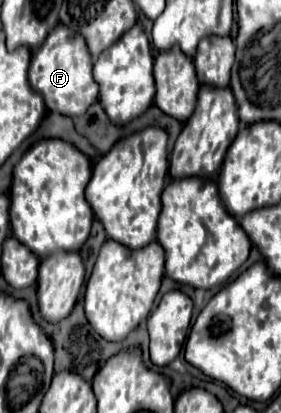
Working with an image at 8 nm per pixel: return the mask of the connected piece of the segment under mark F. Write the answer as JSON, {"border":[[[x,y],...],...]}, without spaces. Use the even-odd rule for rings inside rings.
{"border":[[[57,25],[47,35],[39,51],[35,51],[31,57],[29,85],[33,91],[41,93],[49,111],[69,117],[83,115],[89,109],[89,105],[97,101],[99,95],[99,85],[93,79],[93,63],[85,39],[69,31],[65,25]]]}

